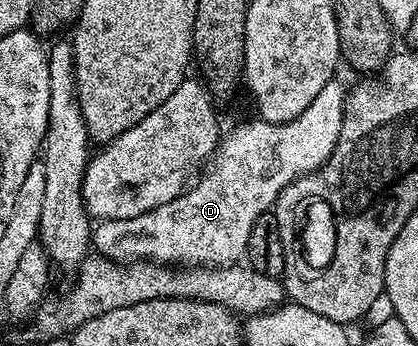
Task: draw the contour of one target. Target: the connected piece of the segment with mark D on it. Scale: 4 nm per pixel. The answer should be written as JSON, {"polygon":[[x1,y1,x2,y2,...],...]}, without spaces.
{"polygon":[[332,81,300,116,288,123,267,123,253,117,222,136,217,154,210,164,207,179,200,178,182,195,167,204,157,205,148,212,128,220,104,219,93,227,93,247,105,259,116,261,154,261,164,265,198,265,200,267,230,267,246,256,249,233,257,225,257,217,274,208,277,197,294,179,309,175,329,158,341,137,341,125,347,108,348,88]]}

